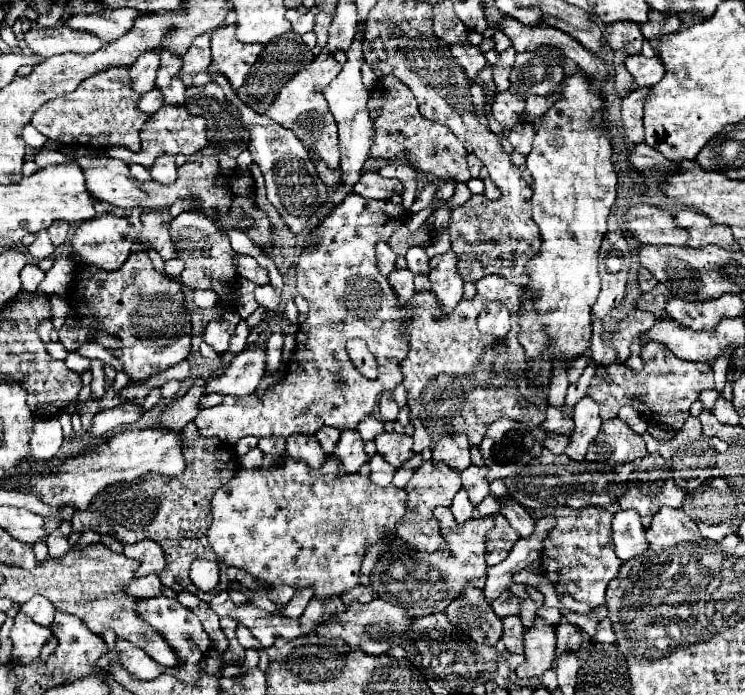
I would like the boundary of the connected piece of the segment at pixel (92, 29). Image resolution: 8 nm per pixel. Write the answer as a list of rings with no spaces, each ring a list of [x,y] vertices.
[[[104,9],[100,13],[78,13],[70,15],[66,19],[66,27],[72,31],[84,31],[100,37],[104,43],[114,41],[126,33],[126,29],[134,23],[134,17],[140,17],[142,13],[134,9]]]

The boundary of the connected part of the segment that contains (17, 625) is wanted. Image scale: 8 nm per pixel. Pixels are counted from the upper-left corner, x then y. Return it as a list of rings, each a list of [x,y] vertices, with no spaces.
[[[18,613],[14,619],[14,627],[10,631],[14,661],[32,663],[40,655],[40,649],[50,637],[50,633],[50,629],[30,621],[30,617],[26,617],[24,613]]]

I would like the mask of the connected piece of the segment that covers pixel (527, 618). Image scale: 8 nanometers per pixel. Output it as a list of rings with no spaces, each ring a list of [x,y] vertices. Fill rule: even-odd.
[[[522,599],[520,601],[520,613],[518,617],[522,619],[522,625],[528,629],[536,617],[536,603],[532,599]]]

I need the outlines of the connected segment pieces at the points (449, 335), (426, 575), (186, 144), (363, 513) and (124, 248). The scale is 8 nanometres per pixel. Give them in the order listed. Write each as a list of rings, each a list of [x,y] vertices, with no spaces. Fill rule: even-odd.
[[[484,277],[484,281],[476,283],[476,297],[472,301],[460,301],[454,313],[442,317],[442,321],[434,321],[434,293],[418,293],[410,299],[412,315],[404,323],[408,335],[408,357],[402,361],[404,387],[408,391],[408,407],[410,415],[422,421],[432,437],[444,437],[446,433],[466,433],[472,447],[478,447],[490,423],[508,417],[518,423],[526,423],[530,427],[542,425],[546,417],[546,395],[548,389],[536,389],[540,405],[520,407],[518,397],[520,391],[514,385],[518,377],[518,369],[526,371],[526,361],[522,357],[522,347],[518,345],[518,297],[522,297],[522,287],[508,283],[502,277]],[[499,300],[510,310],[511,329],[502,339],[482,335],[474,329],[472,319],[480,315],[484,305]]]
[[[448,507],[434,509],[434,519],[438,521],[440,535],[446,541],[446,547],[434,553],[398,553],[386,551],[378,557],[374,569],[370,571],[370,585],[376,597],[406,609],[406,615],[412,619],[426,617],[430,613],[444,611],[454,599],[462,597],[464,589],[476,587],[484,589],[486,583],[486,533],[490,531],[494,519],[468,519],[466,523],[456,523]]]
[[[160,107],[156,113],[150,115],[148,123],[144,123],[144,127],[140,131],[140,139],[142,139],[140,153],[132,153],[126,147],[104,147],[104,149],[90,149],[90,151],[92,153],[104,153],[108,157],[118,157],[118,159],[126,161],[128,165],[138,163],[144,169],[150,169],[154,165],[156,157],[162,155],[162,153],[192,155],[192,153],[204,149],[208,145],[206,121],[202,117],[192,117],[184,107]]]
[[[288,457],[284,463],[270,471],[240,471],[230,483],[220,487],[212,499],[212,525],[208,529],[208,541],[212,551],[232,567],[240,567],[260,579],[264,585],[294,585],[314,587],[314,595],[322,601],[328,595],[352,589],[360,585],[360,565],[368,543],[376,543],[384,529],[394,531],[394,525],[406,513],[406,491],[394,485],[378,487],[370,477],[336,475],[338,461],[328,457],[324,467],[310,469],[302,461]]]
[[[94,201],[94,209],[96,217],[78,225],[72,239],[72,249],[78,253],[78,265],[94,265],[106,271],[120,269],[132,251],[134,233],[138,233],[138,221],[144,209],[142,207],[118,209],[106,201]]]

